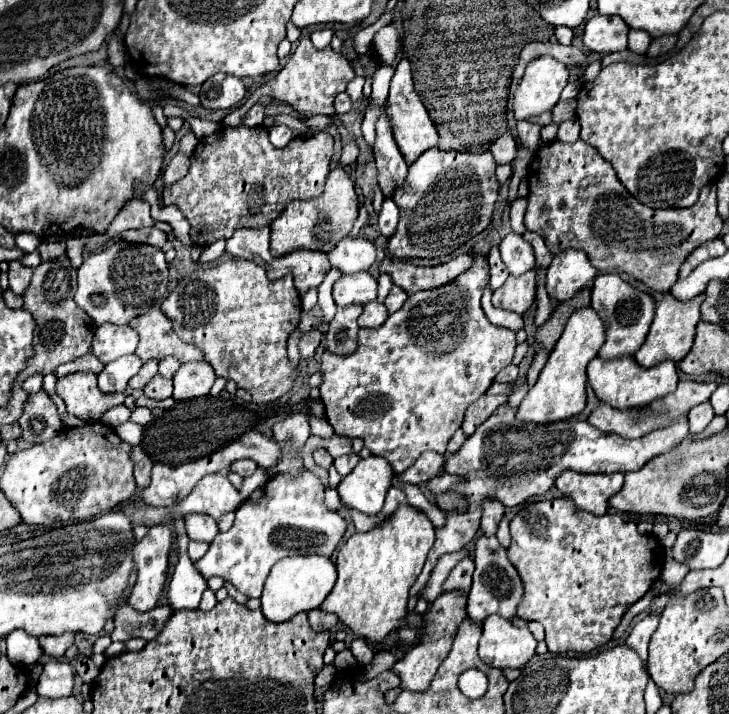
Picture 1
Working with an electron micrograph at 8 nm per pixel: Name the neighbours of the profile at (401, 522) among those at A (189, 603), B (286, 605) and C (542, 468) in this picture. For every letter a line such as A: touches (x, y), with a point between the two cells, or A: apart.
A: apart
B: touches (333, 586)
C: touches (424, 563)

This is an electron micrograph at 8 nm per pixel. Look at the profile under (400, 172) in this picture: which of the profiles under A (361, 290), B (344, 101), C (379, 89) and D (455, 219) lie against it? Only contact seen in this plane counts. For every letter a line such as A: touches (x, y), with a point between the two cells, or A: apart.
A: apart
B: apart
C: touches (375, 132)
D: touches (402, 183)

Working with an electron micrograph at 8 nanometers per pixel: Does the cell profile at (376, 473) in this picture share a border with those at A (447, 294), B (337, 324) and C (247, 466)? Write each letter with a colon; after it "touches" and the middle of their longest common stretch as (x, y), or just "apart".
A: touches (387, 461)
B: apart
C: apart

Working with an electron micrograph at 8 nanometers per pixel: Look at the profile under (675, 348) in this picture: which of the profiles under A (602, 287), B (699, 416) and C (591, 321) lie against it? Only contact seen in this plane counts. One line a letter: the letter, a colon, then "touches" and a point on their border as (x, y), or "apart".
A: touches (649, 328)
B: apart
C: apart

